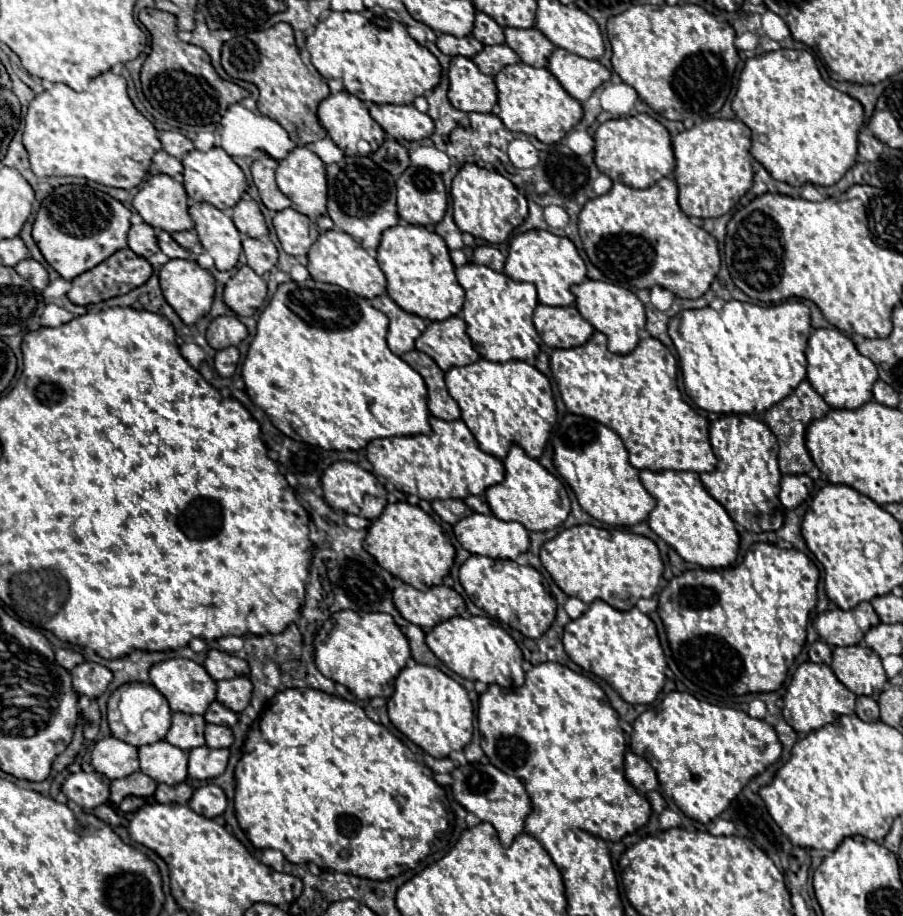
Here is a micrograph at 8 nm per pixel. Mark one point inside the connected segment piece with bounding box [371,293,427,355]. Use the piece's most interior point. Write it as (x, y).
(404, 328)

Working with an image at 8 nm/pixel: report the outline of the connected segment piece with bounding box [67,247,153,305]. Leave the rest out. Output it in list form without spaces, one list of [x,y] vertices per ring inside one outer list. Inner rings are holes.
[[[129,247],[127,249],[121,249],[117,253],[113,253],[109,259],[105,259],[103,263],[99,263],[97,267],[85,271],[83,275],[75,277],[71,281],[71,291],[67,293],[67,297],[71,299],[71,303],[75,305],[91,305],[91,303],[101,303],[101,301],[107,301],[111,297],[119,297],[119,295],[125,295],[141,285],[145,285],[149,281],[149,277],[153,275],[153,267],[147,259],[135,255]]]

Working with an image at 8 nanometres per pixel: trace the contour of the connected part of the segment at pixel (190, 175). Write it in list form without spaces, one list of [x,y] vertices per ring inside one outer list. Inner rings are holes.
[[[213,147],[209,151],[199,151],[199,149],[189,151],[183,159],[183,167],[185,167],[183,185],[185,185],[187,195],[193,201],[211,203],[217,209],[235,207],[241,201],[243,193],[249,191],[249,185],[247,185],[247,179],[241,171],[241,167],[221,147]]]

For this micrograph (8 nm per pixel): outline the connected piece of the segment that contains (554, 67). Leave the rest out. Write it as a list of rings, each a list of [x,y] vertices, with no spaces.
[[[555,49],[549,57],[547,69],[557,77],[563,89],[577,101],[585,101],[591,93],[609,81],[611,73],[599,61],[579,57],[565,49]]]

